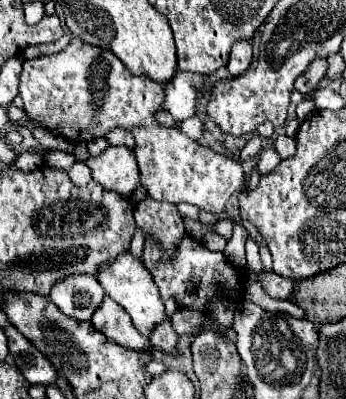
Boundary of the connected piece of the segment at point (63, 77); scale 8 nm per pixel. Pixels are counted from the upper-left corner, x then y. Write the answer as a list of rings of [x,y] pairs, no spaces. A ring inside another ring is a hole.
[[[71,38],[69,46],[57,54],[51,56],[39,56],[33,60],[25,60],[21,84],[19,84],[19,96],[23,98],[23,110],[37,120],[43,128],[63,136],[69,142],[91,142],[95,138],[107,136],[115,128],[125,128],[135,138],[135,152],[137,152],[137,164],[141,172],[141,186],[161,202],[187,202],[197,206],[199,210],[207,210],[211,214],[221,214],[225,208],[225,202],[231,198],[233,192],[237,192],[243,186],[243,168],[239,162],[215,154],[209,148],[203,148],[199,142],[191,140],[187,134],[179,130],[179,126],[161,126],[157,122],[157,112],[165,100],[165,90],[161,84],[133,76],[125,64],[115,58],[113,52],[89,46],[81,42],[81,38]]]

